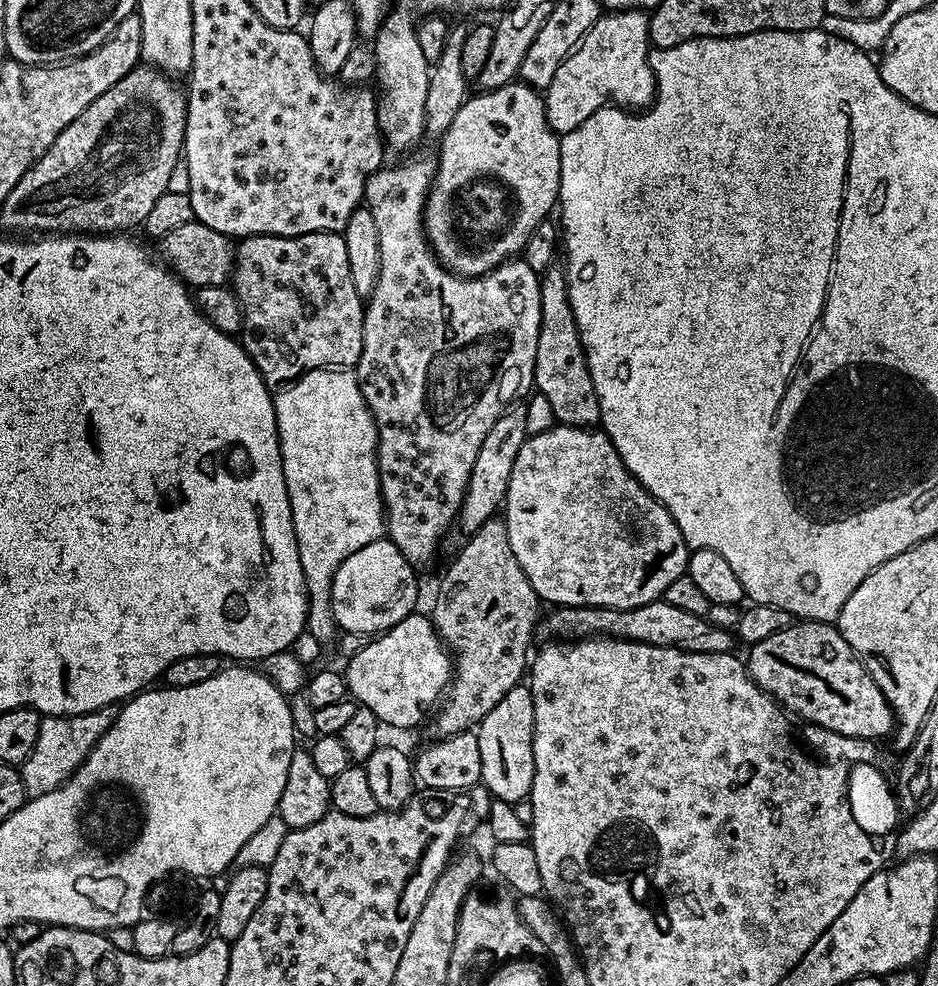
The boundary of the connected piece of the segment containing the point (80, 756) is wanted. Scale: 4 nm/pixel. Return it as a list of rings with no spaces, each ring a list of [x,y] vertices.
[[[99,708],[97,712],[77,716],[43,717],[38,730],[38,742],[34,742],[34,750],[18,768],[25,793],[29,797],[40,796],[68,781],[69,776],[90,754],[100,735],[112,725],[113,715],[112,708]]]

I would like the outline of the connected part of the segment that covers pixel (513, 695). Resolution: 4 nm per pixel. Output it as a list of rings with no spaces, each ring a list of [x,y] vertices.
[[[521,682],[485,714],[475,729],[478,751],[482,754],[483,787],[488,787],[489,797],[507,804],[517,804],[532,795],[534,782],[534,698],[532,689]]]

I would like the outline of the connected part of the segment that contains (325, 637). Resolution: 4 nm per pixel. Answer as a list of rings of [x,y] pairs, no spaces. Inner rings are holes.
[[[319,368],[318,370],[305,372],[297,380],[283,385],[275,393],[274,403],[276,406],[278,438],[280,439],[280,453],[282,454],[282,470],[286,478],[286,490],[290,498],[290,510],[294,518],[294,534],[298,542],[298,558],[302,562],[302,574],[304,575],[304,585],[306,586],[306,594],[308,595],[308,623],[306,625],[306,632],[309,637],[312,635],[320,644],[335,645],[338,640],[338,625],[334,618],[334,610],[331,608],[332,579],[334,578],[334,574],[338,570],[338,566],[342,566],[342,562],[346,562],[346,558],[350,558],[350,554],[362,550],[362,546],[366,546],[370,542],[381,539],[386,532],[384,499],[380,493],[380,468],[376,465],[376,419],[372,417],[370,410],[366,406],[366,398],[362,398],[360,381],[357,380],[355,371],[352,370]]]

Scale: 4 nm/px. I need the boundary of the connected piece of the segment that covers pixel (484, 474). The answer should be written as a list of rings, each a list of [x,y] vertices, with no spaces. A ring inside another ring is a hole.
[[[513,403],[501,414],[498,422],[494,422],[490,434],[486,434],[486,442],[482,442],[482,450],[478,450],[478,458],[474,458],[474,470],[470,470],[466,494],[458,517],[458,528],[460,524],[464,534],[478,531],[487,520],[493,519],[503,509],[508,498],[510,474],[514,474],[514,458],[518,458],[518,450],[522,450],[528,438],[524,404]]]

